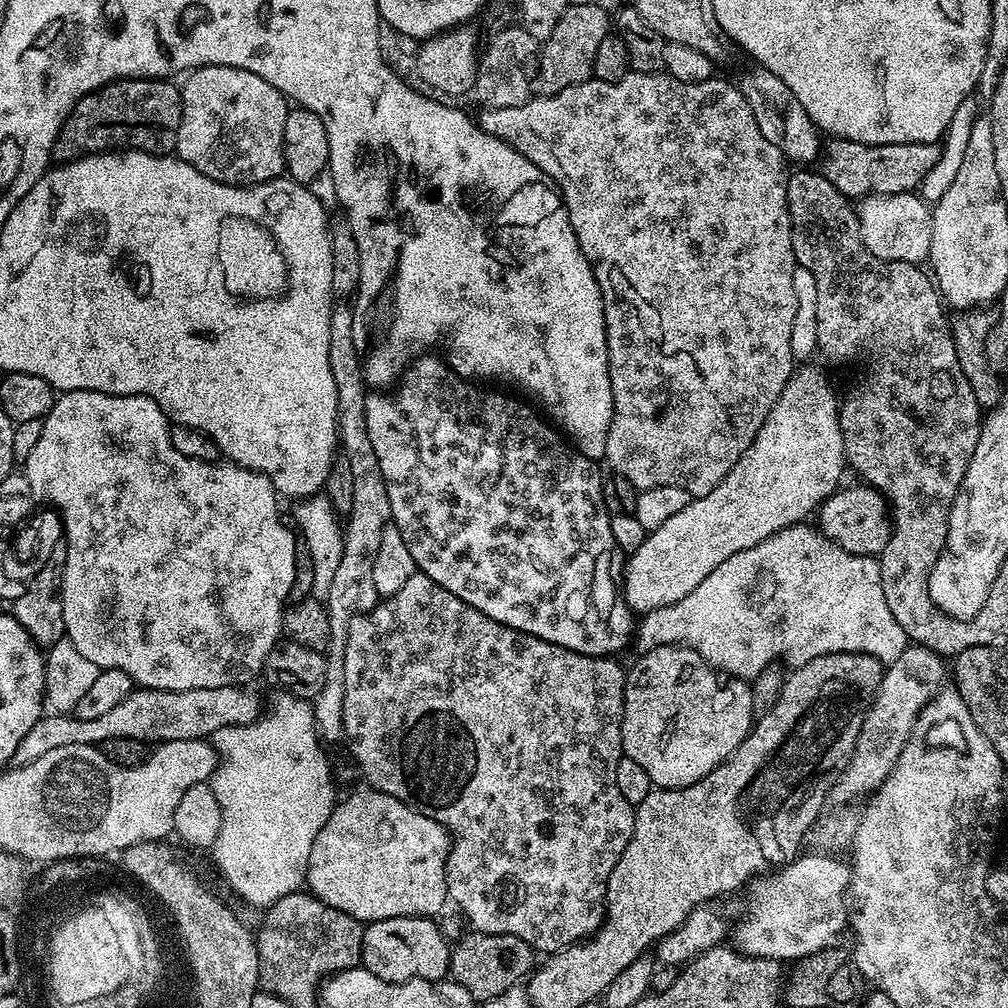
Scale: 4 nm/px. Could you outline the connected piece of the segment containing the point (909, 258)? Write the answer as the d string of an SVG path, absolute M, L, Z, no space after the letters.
M915 191L889 196L866 196L859 201L860 236L878 258L911 264L927 261L932 241L932 208Z

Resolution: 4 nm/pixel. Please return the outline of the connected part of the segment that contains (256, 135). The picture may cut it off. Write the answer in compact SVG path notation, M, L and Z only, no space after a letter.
M225 64L189 71L186 79L180 88L182 122L174 149L179 159L223 184L251 186L285 175L282 130L290 107L287 96L266 78Z

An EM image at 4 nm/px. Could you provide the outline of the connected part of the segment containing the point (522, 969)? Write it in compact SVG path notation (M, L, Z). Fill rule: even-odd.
M472 932L450 952L450 976L471 994L473 1001L483 1002L517 987L533 971L534 950L522 938L510 934Z

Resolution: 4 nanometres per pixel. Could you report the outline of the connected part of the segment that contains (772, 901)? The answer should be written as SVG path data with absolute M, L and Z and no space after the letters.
M797 855L794 862L789 862L767 874L761 874L747 885L748 913L744 921L736 928L735 947L748 956L779 962L795 962L815 952L833 947L836 940L850 924L850 901L848 883L852 880L852 869L847 863L835 860L832 856Z

